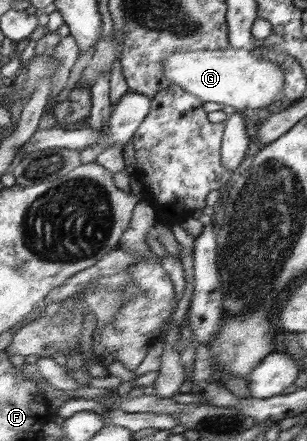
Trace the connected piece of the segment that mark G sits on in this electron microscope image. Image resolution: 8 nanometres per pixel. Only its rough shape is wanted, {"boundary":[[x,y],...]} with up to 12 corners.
{"boundary":[[247,49],[169,54],[165,77],[237,111],[279,101],[281,65]]}

